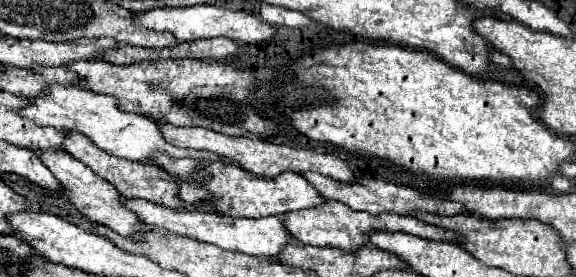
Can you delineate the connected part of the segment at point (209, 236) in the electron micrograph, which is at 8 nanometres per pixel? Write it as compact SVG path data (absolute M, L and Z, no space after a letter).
M121 198L125 206L133 208L133 212L147 224L159 230L167 230L173 234L181 234L187 238L193 238L197 242L209 242L215 244L223 250L235 250L259 258L279 258L281 250L295 242L291 232L285 228L283 220L279 216L267 216L267 218L231 218L231 216L221 216L215 212L189 212L189 210L171 210L159 204L153 204L149 200L141 198Z

